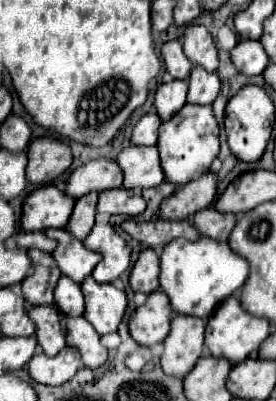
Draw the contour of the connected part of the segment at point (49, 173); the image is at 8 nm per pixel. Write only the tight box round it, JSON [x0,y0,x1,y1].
[27,138,71,184]

